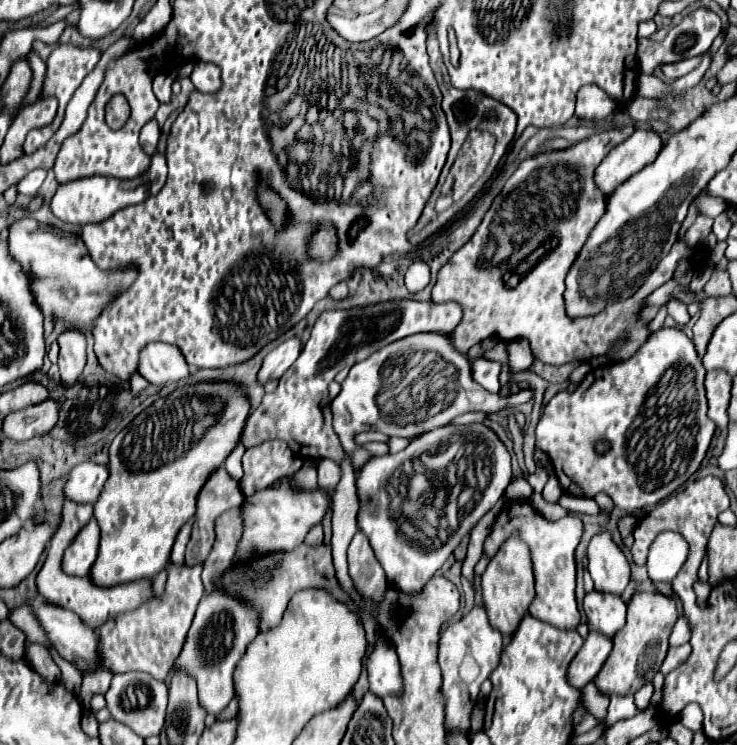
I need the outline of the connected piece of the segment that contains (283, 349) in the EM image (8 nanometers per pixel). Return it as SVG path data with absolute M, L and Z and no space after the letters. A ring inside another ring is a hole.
M292 337L284 343L280 343L276 349L272 349L266 357L264 357L264 363L262 363L262 369L258 373L258 383L264 385L272 379L280 379L288 367L298 359L300 355L300 349L302 349L302 343L298 337Z

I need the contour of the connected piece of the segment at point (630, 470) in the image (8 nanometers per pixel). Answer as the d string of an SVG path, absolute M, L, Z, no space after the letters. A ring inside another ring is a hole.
M660 329L624 363L610 363L592 369L574 393L560 391L544 407L544 415L536 429L536 447L548 453L554 473L568 495L594 497L604 491L612 497L620 511L638 515L640 509L656 505L674 493L694 475L706 457L716 423L706 417L706 369L694 349L694 343L680 329ZM606 439L610 451L606 455L594 453L594 443Z

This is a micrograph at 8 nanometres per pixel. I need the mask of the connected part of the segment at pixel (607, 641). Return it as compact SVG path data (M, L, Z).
M590 631L582 649L572 661L572 667L568 669L568 681L578 689L584 687L588 679L594 679L598 675L610 651L612 651L612 639L606 635L600 635L598 631Z

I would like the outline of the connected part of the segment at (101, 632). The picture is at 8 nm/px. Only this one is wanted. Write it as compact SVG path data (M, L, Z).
M168 565L168 583L160 597L152 597L136 611L128 611L108 619L96 629L98 637L98 669L108 669L112 673L146 671L154 679L164 681L178 659L186 633L194 619L196 607L204 595L200 581L202 565L196 567L176 567Z

